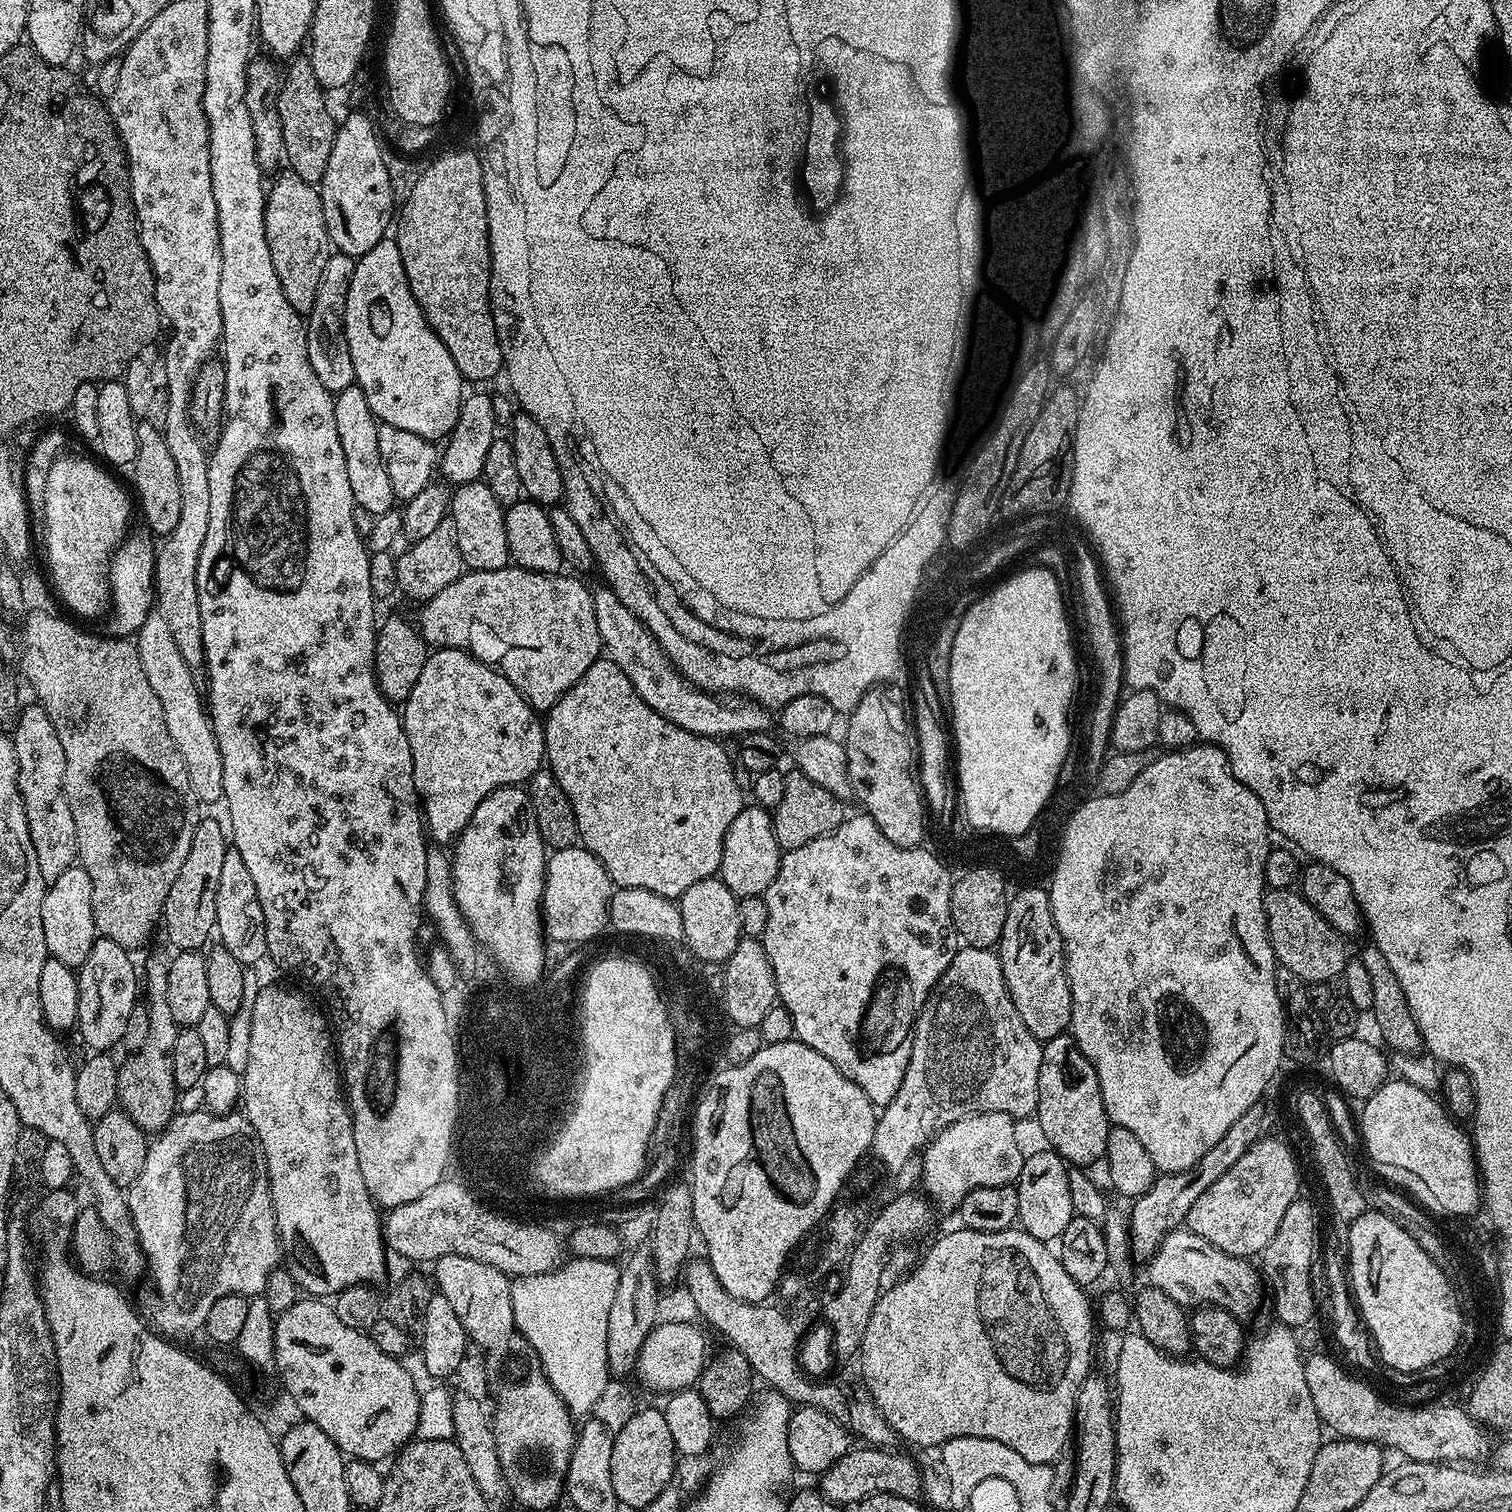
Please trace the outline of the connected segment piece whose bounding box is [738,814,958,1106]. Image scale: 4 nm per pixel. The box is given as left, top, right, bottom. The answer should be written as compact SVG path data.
M863 814L849 815L830 834L814 838L814 842L806 842L806 846L787 849L781 855L774 882L770 882L764 895L739 897L738 922L744 936L762 937L764 941L764 949L774 970L776 994L779 1003L790 1014L795 1039L834 1062L843 1076L853 1080L871 1098L873 1105L889 1104L894 1094L898 1094L898 1086L902 1086L902 1078L910 1062L912 1029L916 1027L918 1009L958 951L958 938L953 936L948 922L948 880L943 868L931 856L922 852L901 851L890 838L886 838L886 834L882 834L882 830L878 830L870 817Z

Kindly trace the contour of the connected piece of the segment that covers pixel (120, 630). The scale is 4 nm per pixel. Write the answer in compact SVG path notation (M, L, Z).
M133 531L112 555L109 568L110 611L105 633L114 638L128 638L139 632L142 623L153 611L155 603L155 549L153 535L146 531Z

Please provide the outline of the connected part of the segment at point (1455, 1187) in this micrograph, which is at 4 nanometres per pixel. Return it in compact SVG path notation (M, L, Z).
M1389 1078L1379 1090L1363 1101L1361 1108L1364 1109L1360 1116L1358 1112L1358 1132L1362 1137L1362 1147L1368 1151L1374 1163L1409 1172L1414 1179L1420 1180L1419 1187L1424 1192L1432 1189L1445 1208L1452 1212L1468 1212L1468 1209L1473 1208L1480 1198L1482 1181L1476 1166L1472 1137L1465 1129L1464 1132L1460 1129L1463 1127L1449 1116L1448 1109L1433 1093L1419 1089L1406 1080Z

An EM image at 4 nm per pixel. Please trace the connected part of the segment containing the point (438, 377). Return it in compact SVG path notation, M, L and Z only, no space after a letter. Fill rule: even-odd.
M395 239L380 240L378 246L366 250L366 254L358 257L354 278L346 294L344 333L350 358L354 362L356 383L366 394L366 402L370 402L370 410L377 421L398 426L398 430L410 430L410 434L418 434L433 442L443 441L458 422L462 403L462 377L458 366L454 366L454 358L450 358L450 350L446 350L436 331L428 325L420 303L410 290L410 282L402 266L400 245Z

